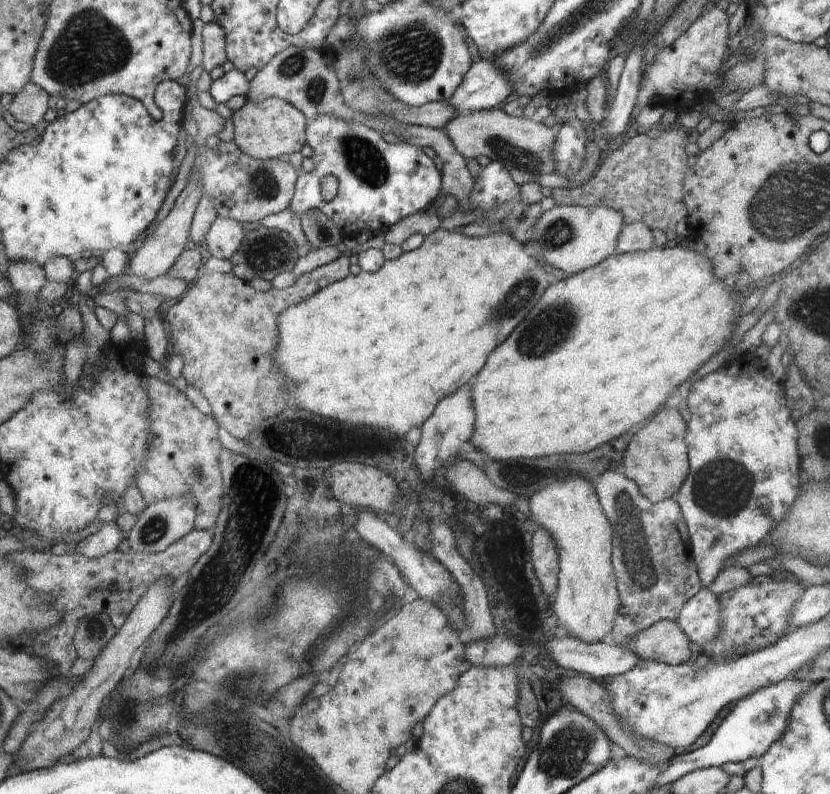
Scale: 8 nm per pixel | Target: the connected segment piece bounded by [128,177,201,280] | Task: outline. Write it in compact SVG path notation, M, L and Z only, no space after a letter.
M190 177L184 190L176 198L168 216L156 226L156 230L152 234L141 242L139 248L132 252L132 261L128 264L130 274L148 280L167 274L180 254L182 254L182 251L184 251L184 248L186 248L186 244L188 244L189 228L193 222L193 216L200 198L201 184L196 177Z

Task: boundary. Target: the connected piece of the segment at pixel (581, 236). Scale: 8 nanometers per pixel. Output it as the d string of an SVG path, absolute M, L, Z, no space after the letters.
M602 204L590 207L556 205L542 213L534 225L531 241L523 247L542 266L546 264L566 274L576 274L600 264L607 256L615 254L622 226L624 224L621 212L612 207Z

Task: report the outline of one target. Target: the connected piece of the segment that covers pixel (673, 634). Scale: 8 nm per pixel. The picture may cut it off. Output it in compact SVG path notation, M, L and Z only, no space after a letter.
M660 621L636 633L630 650L642 660L681 665L690 657L692 647L692 642L676 622Z

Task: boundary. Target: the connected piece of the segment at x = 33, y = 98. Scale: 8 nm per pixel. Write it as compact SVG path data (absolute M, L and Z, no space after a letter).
M32 81L25 84L24 90L15 94L8 110L15 120L34 126L42 120L46 114L48 100L43 88L35 85Z

